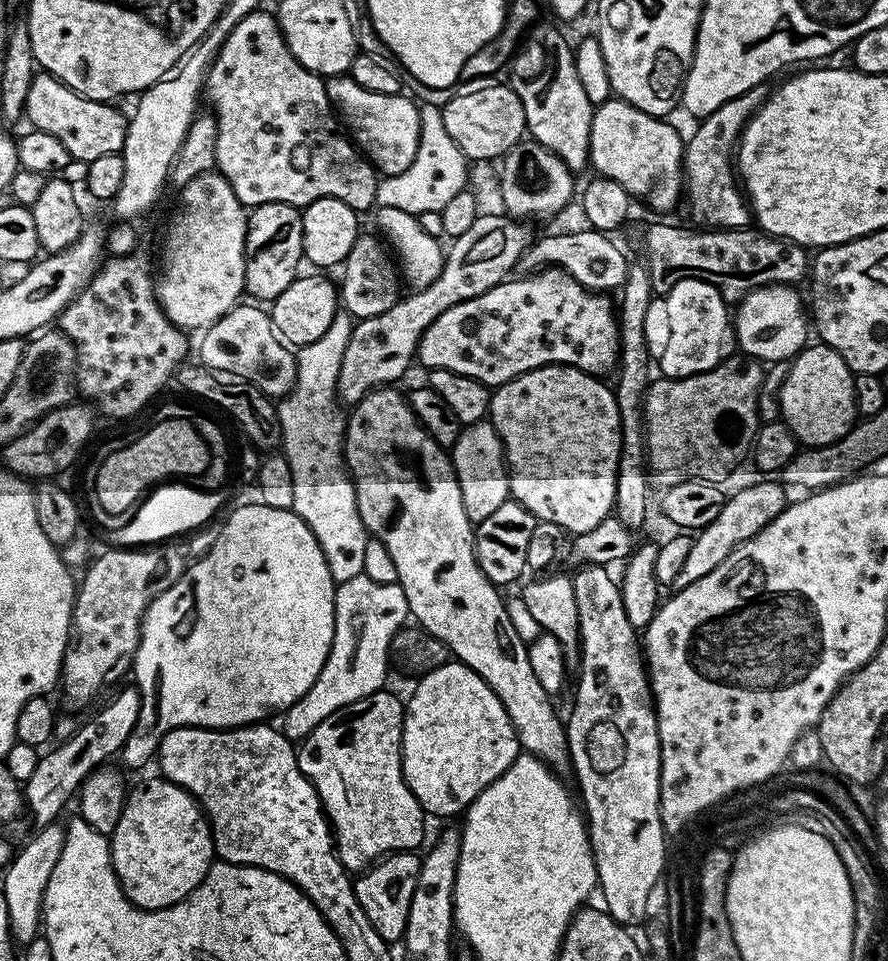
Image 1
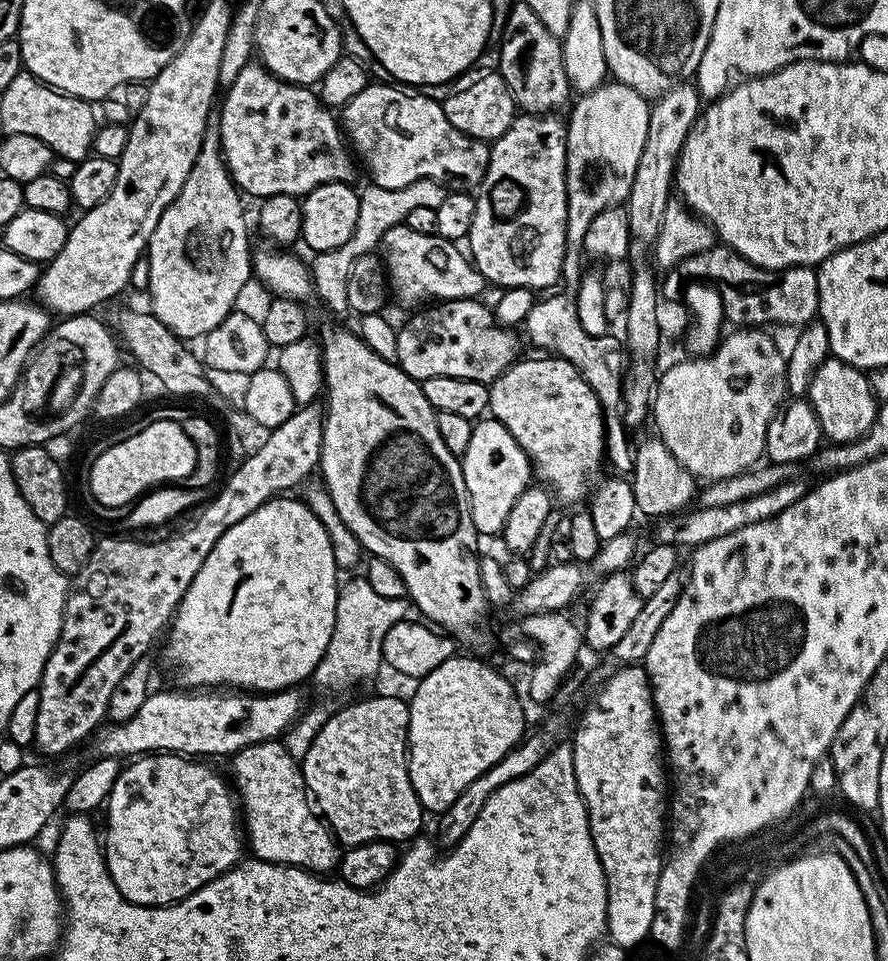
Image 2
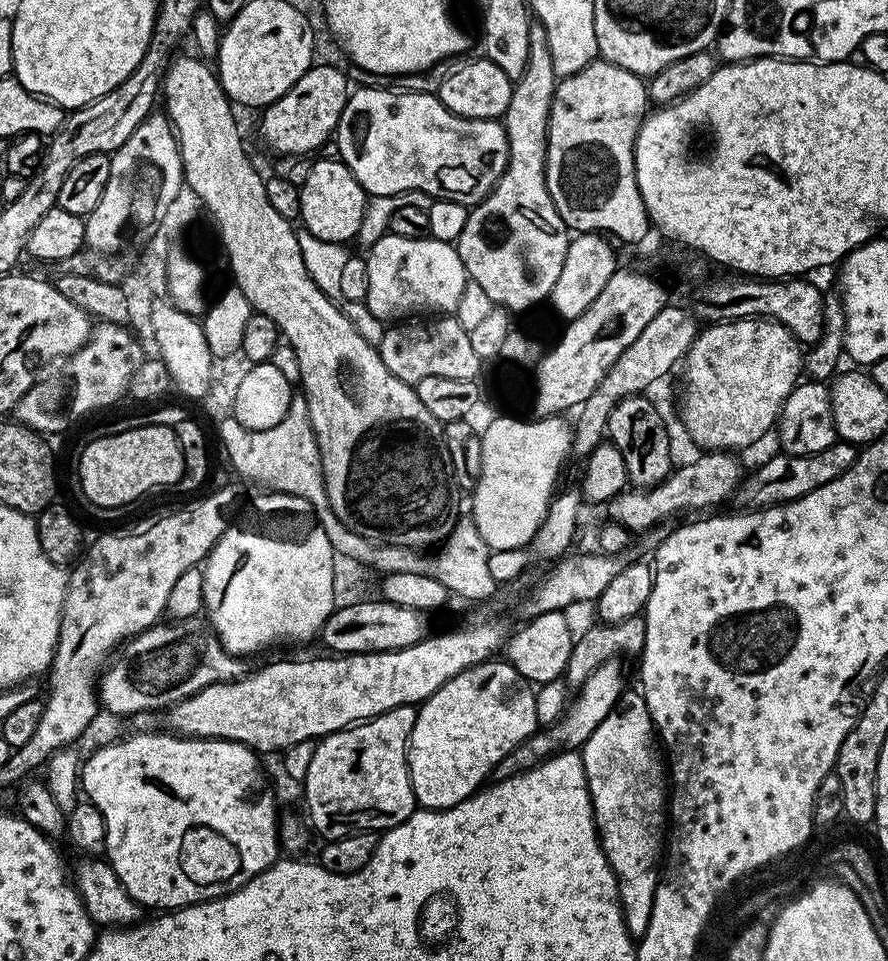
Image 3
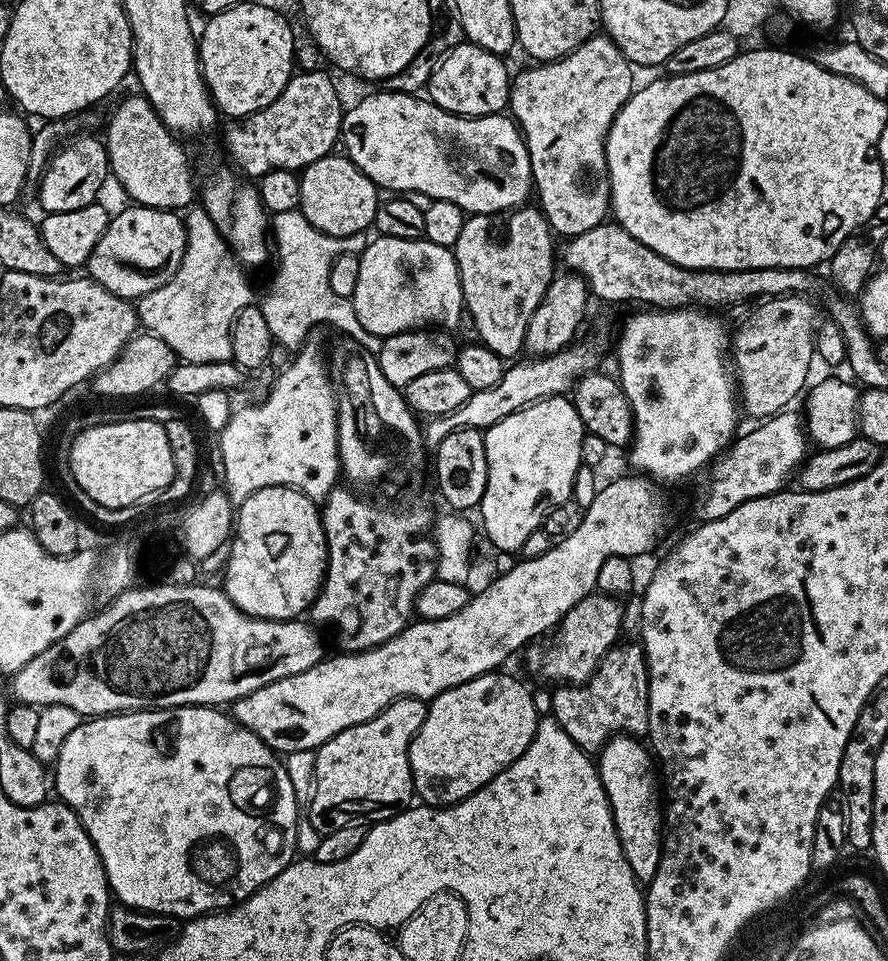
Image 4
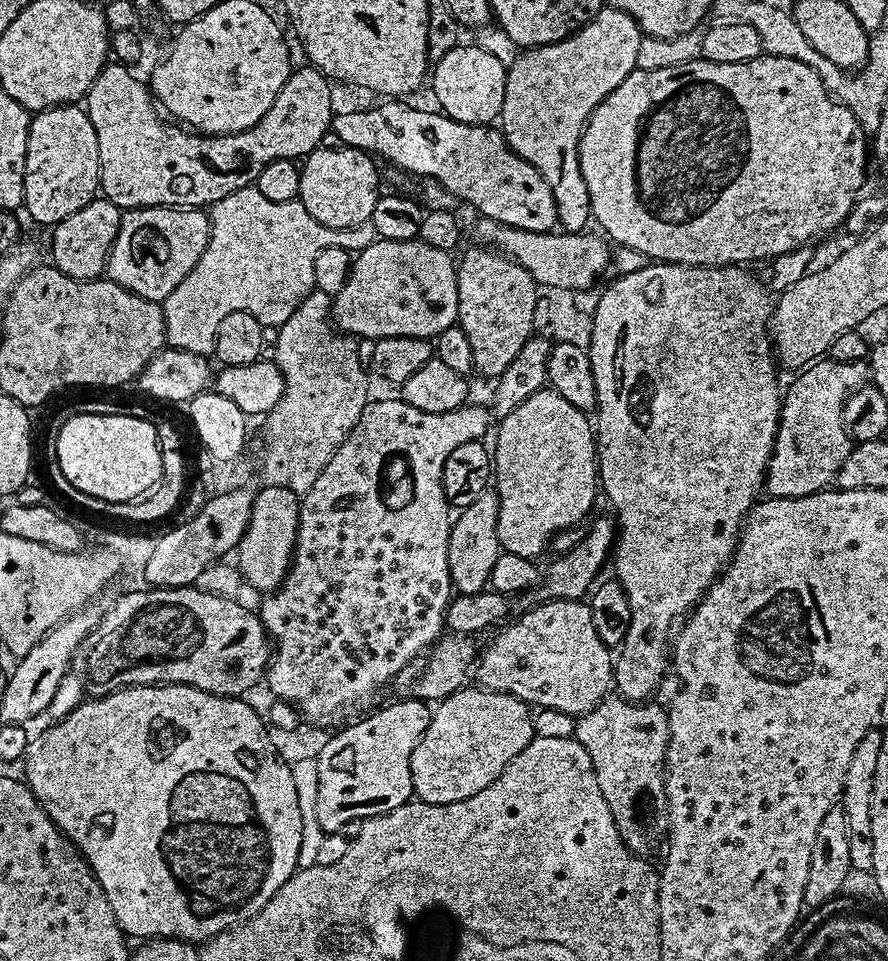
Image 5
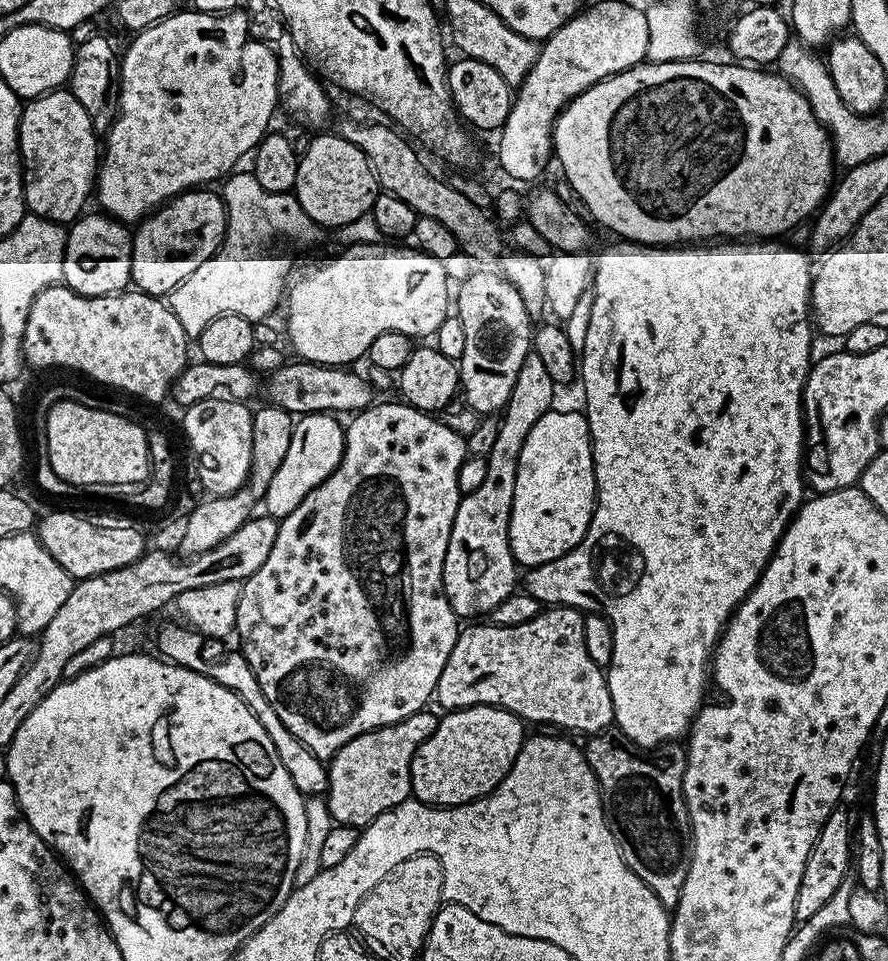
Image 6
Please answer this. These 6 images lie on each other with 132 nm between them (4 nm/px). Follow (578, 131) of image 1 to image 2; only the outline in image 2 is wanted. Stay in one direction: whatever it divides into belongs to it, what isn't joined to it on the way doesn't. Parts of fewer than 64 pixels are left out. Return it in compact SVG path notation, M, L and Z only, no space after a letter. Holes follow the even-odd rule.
M527 2L513 3L502 29L508 37L500 44L500 77L506 82L517 109L524 114L552 114L569 103L570 89L562 66L561 37L542 26L542 18ZM568 100L568 101L567 101Z

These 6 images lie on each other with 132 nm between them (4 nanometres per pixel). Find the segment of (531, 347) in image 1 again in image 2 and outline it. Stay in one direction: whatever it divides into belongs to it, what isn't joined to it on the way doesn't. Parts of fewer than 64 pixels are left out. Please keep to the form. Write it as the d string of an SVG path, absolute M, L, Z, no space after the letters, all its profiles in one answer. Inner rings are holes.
M479 299L445 300L425 307L399 325L395 363L410 379L422 382L426 378L449 376L470 378L486 385L505 372L518 359L520 344L511 327L505 327L493 315L493 309Z

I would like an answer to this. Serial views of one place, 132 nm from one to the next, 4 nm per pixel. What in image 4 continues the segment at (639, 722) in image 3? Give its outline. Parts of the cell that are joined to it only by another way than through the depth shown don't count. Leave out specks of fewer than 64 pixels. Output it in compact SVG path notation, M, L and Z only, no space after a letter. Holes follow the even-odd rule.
M627 734L612 737L598 753L598 771L610 802L622 854L626 854L626 862L630 862L630 870L637 882L647 886L660 869L665 829L662 827L662 788L657 781L656 784L652 781L654 760L649 749L645 745L644 749L640 743L637 737Z

